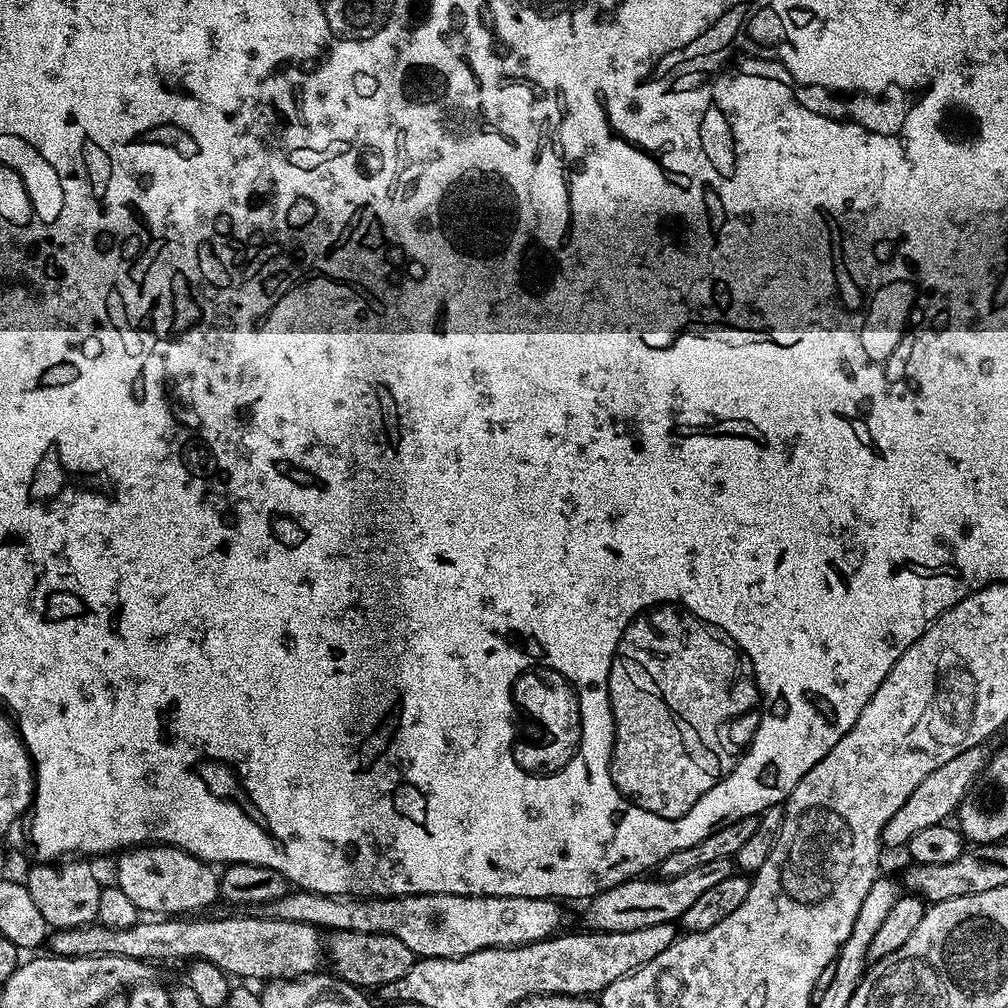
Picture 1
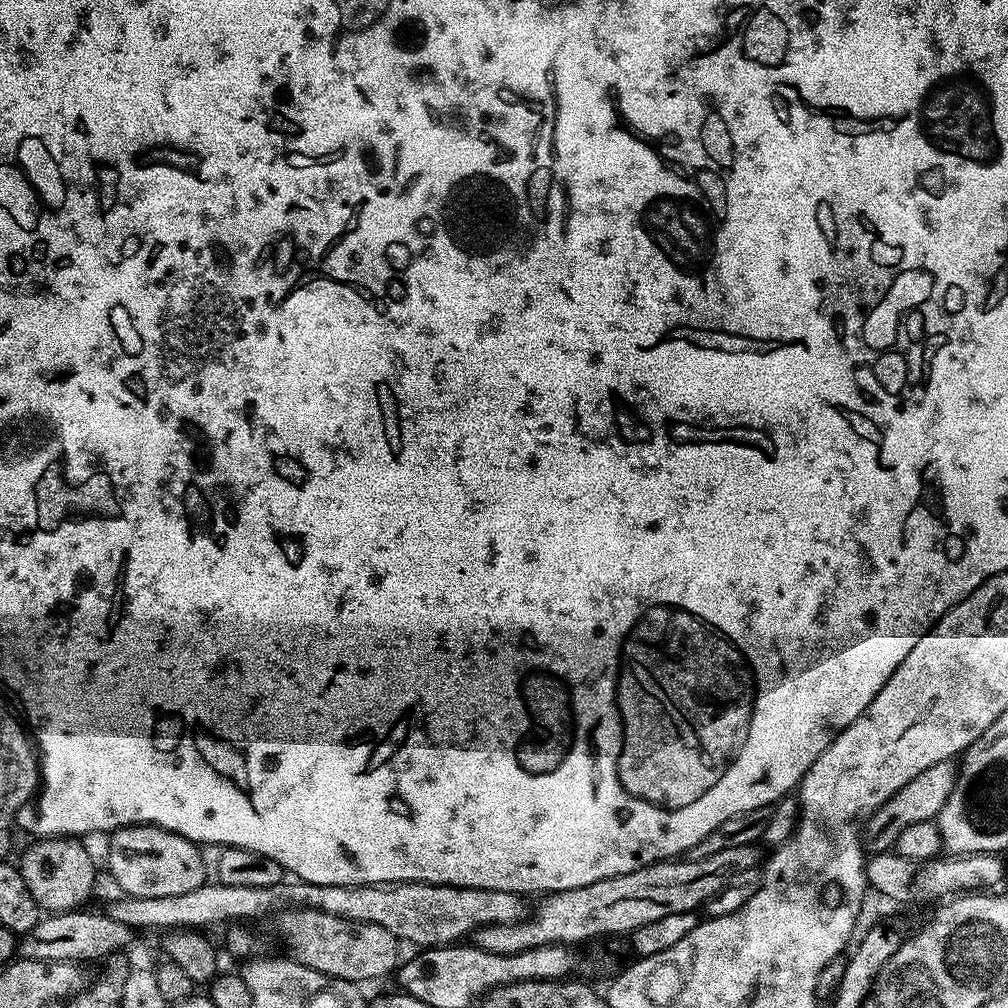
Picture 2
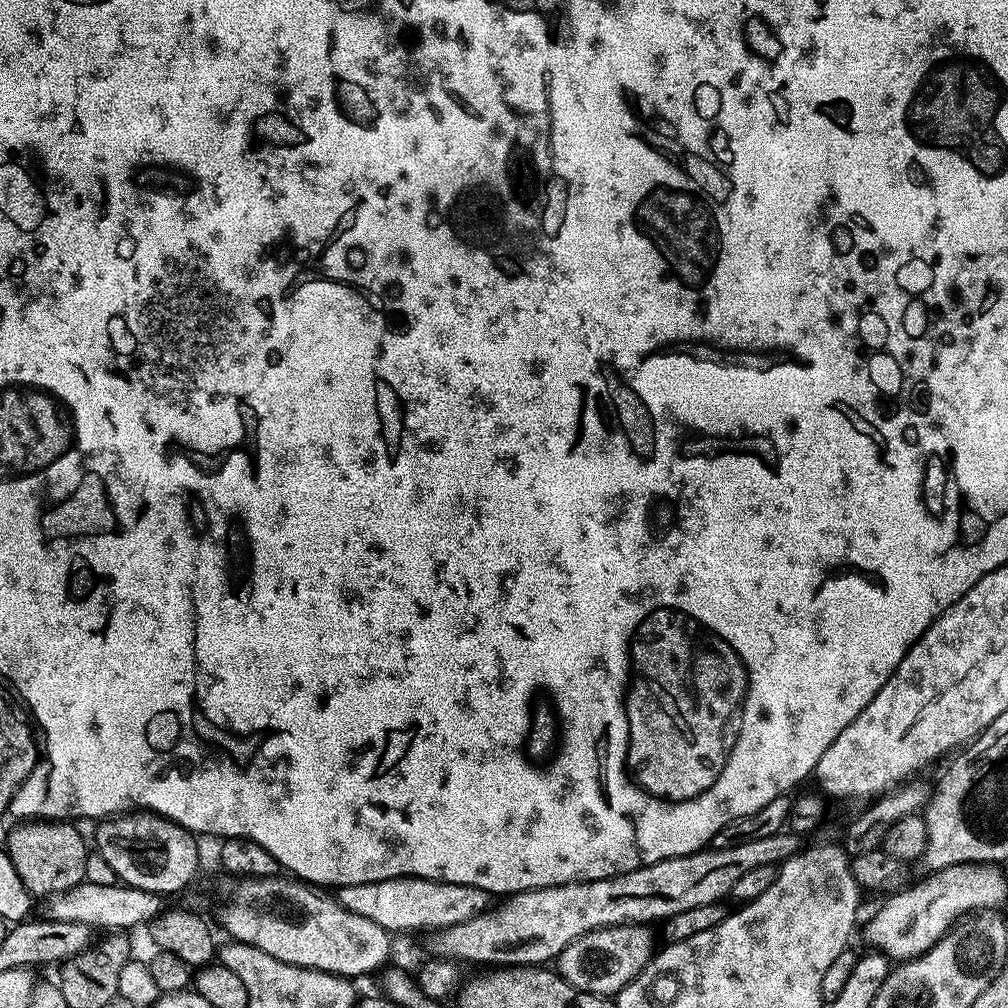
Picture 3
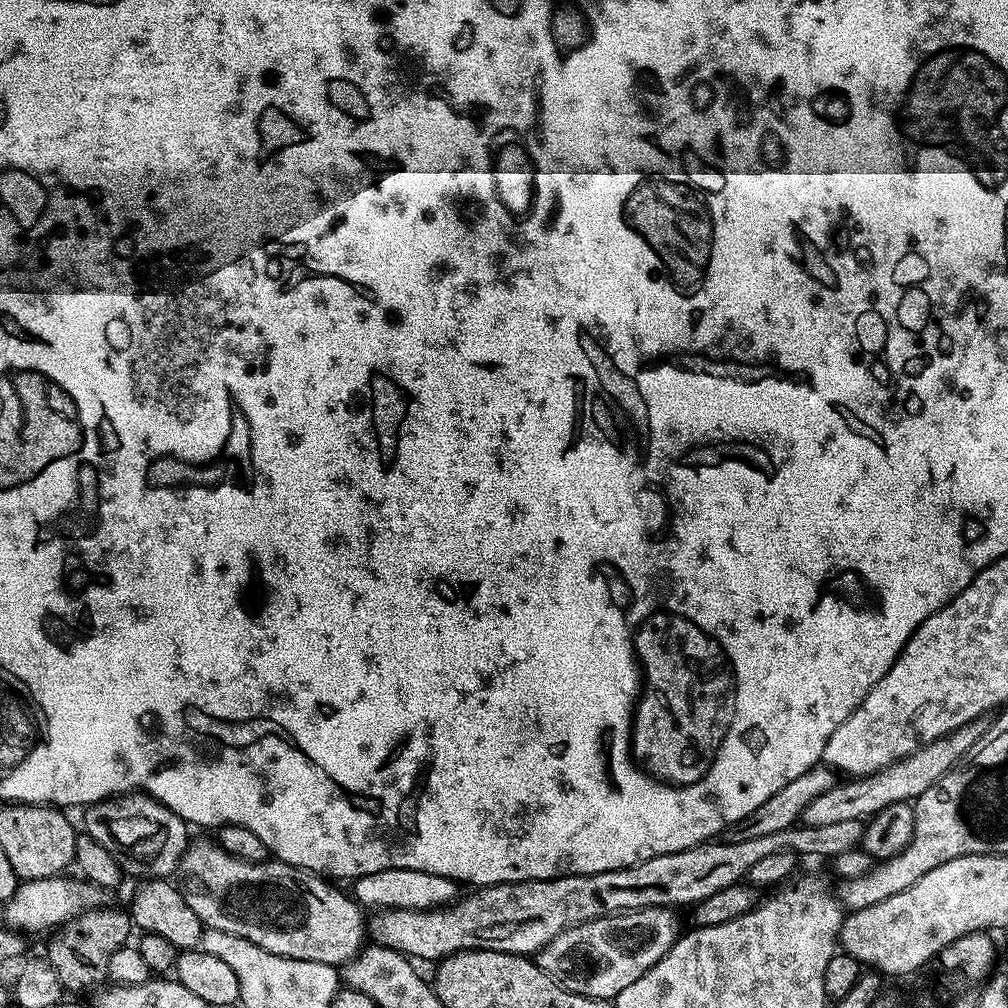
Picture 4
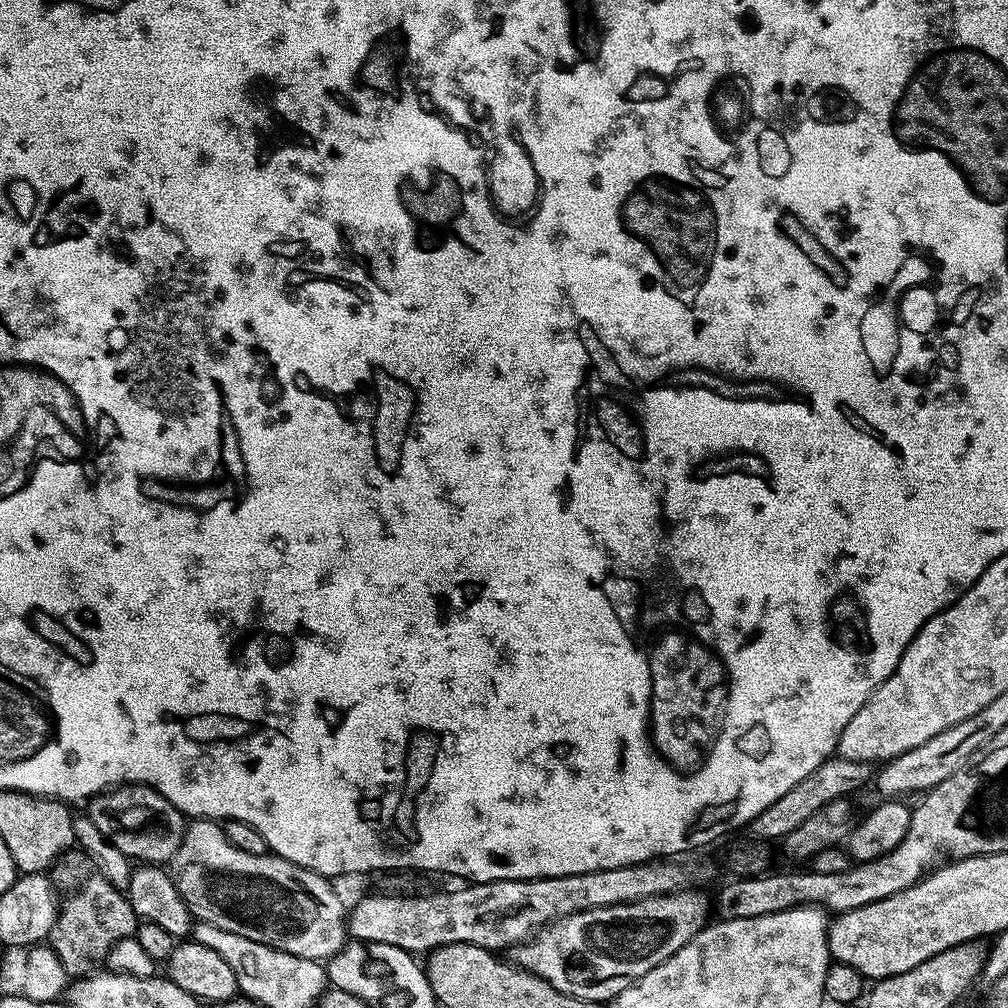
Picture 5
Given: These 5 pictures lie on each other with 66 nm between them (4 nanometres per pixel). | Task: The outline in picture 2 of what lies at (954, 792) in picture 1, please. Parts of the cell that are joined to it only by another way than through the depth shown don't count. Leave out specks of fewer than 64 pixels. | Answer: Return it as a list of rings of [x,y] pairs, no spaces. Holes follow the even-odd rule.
[[[955,759],[943,760],[934,762],[934,766],[922,770],[918,778],[910,778],[910,782],[906,782],[906,786],[898,790],[898,794],[891,796],[873,816],[865,820],[862,829],[862,843],[865,849],[872,854],[891,852],[895,849],[902,830],[906,830],[906,826],[914,826],[914,822],[935,821],[954,790],[957,771],[958,764]]]

